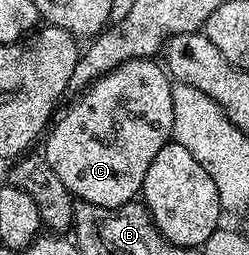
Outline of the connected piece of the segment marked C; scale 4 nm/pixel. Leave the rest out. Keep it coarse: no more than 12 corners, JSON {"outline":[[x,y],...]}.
{"outline":[[157,60],[99,77],[45,134],[78,201],[119,209],[171,140]]}

